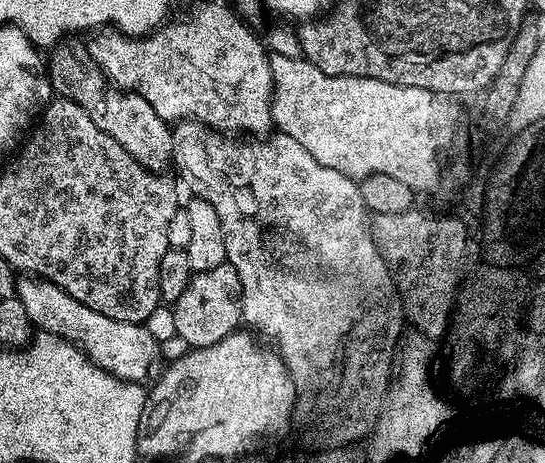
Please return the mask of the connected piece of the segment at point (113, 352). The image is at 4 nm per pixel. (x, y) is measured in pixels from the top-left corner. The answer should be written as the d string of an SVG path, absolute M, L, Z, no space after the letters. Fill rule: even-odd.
M22 276L17 279L16 285L20 302L24 304L24 312L28 312L31 323L39 331L58 334L77 344L101 370L107 370L112 376L122 378L125 382L145 383L146 373L158 354L158 346L154 343L153 336L145 330L145 325L112 320L111 317L80 304L79 300L68 296L64 288L52 284L46 278Z

